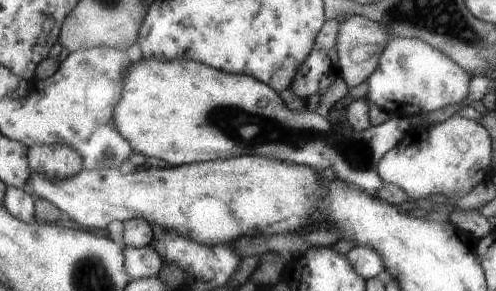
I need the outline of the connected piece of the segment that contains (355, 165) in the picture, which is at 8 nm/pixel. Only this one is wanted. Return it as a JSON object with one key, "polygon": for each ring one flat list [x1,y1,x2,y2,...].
{"polygon":[[154,56,134,62,126,70,122,86,122,100,114,110,114,124,120,134,132,144,136,153,160,158,174,167,252,154,278,162,310,166,319,173,374,196,383,183,377,172,378,162,411,130,408,117,390,115,383,124,357,132,346,123,330,122,314,112,294,114,284,104,276,104,272,108,272,96,276,96,272,87,268,88,250,76,217,70,189,57,162,60,160,56]]}

